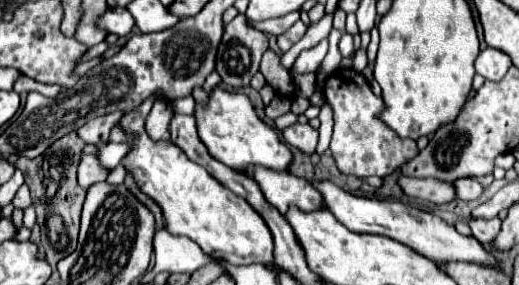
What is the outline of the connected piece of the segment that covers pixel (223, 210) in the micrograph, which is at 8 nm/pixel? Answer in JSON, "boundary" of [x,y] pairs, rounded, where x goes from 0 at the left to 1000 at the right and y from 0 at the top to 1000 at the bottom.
{"boundary":[[[297,340],[281,347],[270,375],[235,411],[235,460],[254,481],[250,530],[235,558],[239,593],[258,621],[274,677],[304,712],[316,761],[316,804],[331,825],[355,825],[385,860],[405,895],[420,895],[447,930],[509,923],[528,916],[528,846],[509,768],[459,684],[420,642],[389,579],[366,565],[347,516],[328,495],[297,495],[281,467],[277,425],[293,382]]]}

